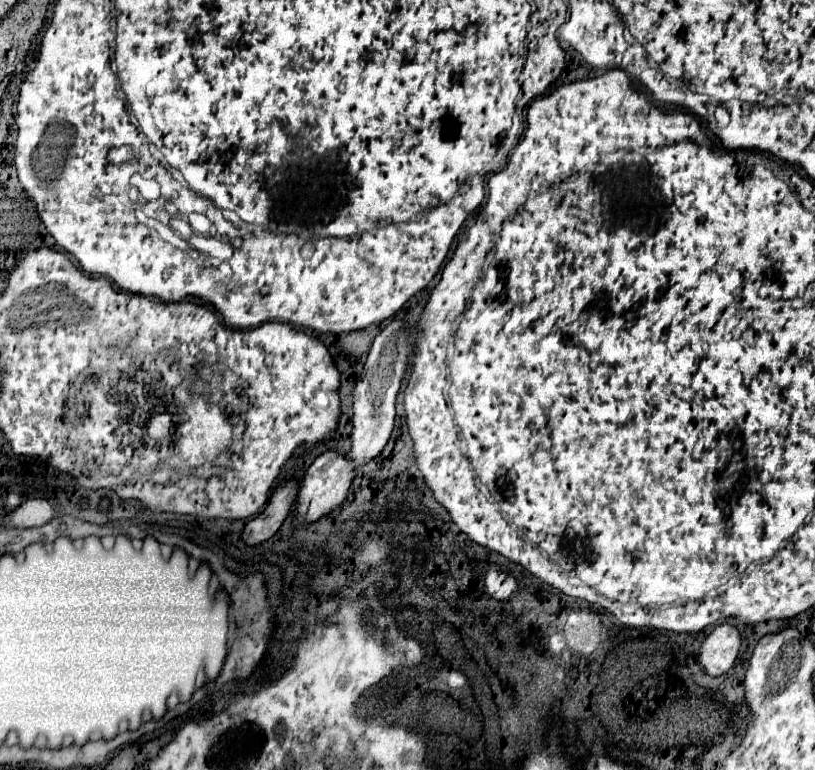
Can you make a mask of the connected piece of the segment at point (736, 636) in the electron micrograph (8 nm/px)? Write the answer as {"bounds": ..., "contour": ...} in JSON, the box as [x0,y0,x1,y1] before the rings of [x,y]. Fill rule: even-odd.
{"bounds":[700,625,742,675],"contour":[[[716,625],[700,647],[700,665],[708,675],[722,675],[730,671],[742,647],[742,633],[730,625]]]}

